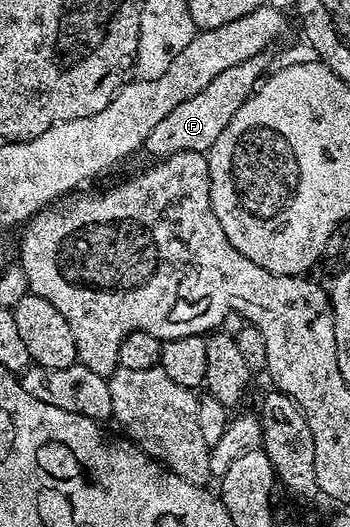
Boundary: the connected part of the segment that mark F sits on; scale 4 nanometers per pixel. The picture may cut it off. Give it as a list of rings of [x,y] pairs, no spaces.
[[[266,54],[249,57],[249,61],[241,61],[241,65],[225,69],[225,73],[217,73],[217,77],[213,77],[213,81],[209,81],[209,85],[201,89],[201,93],[193,93],[189,101],[181,101],[177,109],[169,112],[169,117],[163,118],[153,128],[153,133],[149,133],[147,138],[145,151],[155,155],[151,157],[156,160],[166,159],[168,155],[182,151],[210,151],[213,141],[221,137],[225,125],[233,121],[233,113],[237,113],[237,109],[245,105],[251,92],[258,88],[261,80],[268,74],[267,58]]]

